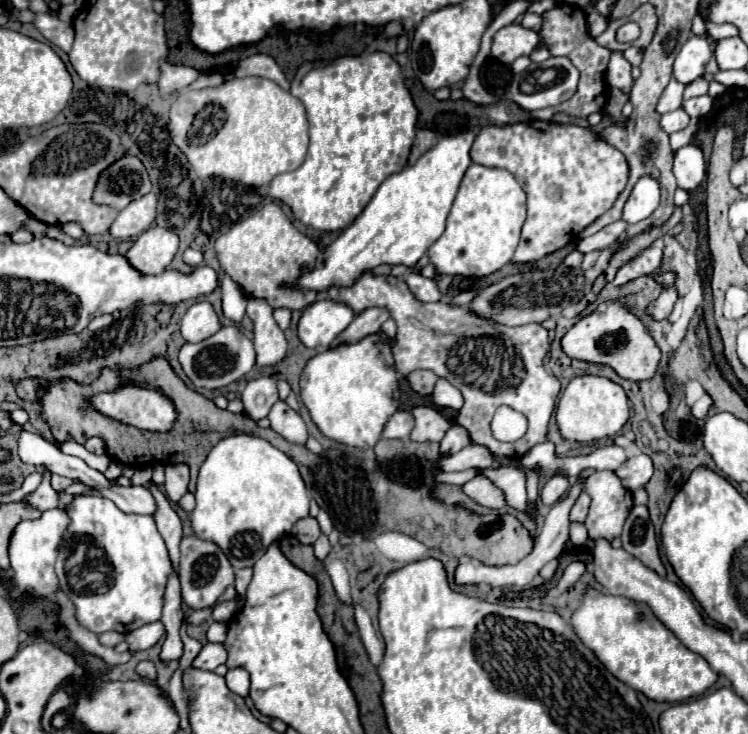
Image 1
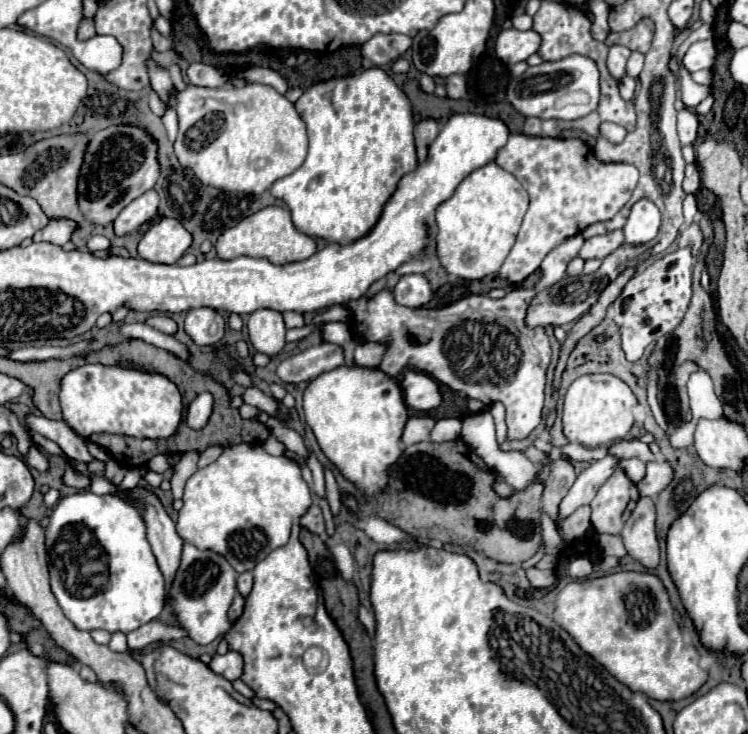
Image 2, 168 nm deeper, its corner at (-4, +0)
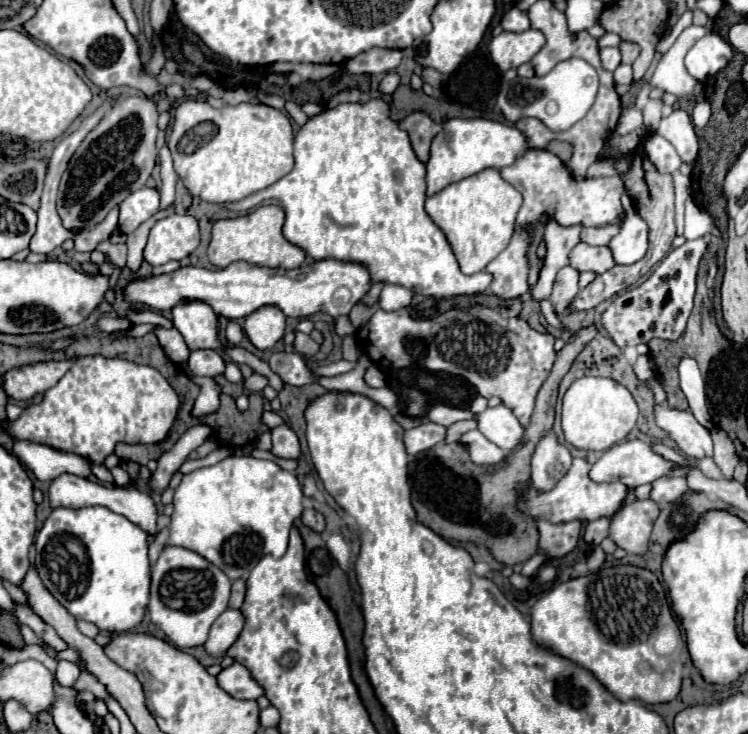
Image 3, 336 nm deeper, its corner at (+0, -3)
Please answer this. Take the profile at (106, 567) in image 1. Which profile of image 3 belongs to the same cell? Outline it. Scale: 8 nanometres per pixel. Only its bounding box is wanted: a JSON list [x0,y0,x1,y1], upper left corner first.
[36,506,152,634]

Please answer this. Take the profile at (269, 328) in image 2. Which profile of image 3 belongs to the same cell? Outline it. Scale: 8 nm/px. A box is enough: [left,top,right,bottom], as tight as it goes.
[244,306,284,350]

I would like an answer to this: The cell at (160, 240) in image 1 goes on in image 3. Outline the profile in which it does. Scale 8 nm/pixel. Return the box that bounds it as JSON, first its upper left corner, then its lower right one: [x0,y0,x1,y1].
[144,214,200,266]

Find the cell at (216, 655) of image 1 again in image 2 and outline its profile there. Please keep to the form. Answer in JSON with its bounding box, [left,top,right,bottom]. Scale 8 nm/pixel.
[210,651,244,681]

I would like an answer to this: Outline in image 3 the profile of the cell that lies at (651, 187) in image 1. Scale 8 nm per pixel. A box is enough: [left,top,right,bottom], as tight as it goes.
[608,210,648,264]

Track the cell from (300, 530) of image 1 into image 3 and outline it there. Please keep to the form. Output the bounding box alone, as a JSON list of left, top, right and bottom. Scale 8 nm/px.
[302,508,326,532]

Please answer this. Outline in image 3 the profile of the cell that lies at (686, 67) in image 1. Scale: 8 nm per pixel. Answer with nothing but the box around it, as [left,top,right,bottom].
[686,34,732,80]

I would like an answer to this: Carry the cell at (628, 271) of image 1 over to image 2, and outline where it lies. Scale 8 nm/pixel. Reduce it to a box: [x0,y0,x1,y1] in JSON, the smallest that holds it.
[608,247,694,361]

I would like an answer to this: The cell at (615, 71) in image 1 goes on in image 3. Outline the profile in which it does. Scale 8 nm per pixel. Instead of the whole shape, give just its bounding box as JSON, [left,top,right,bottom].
[600,48,620,72]

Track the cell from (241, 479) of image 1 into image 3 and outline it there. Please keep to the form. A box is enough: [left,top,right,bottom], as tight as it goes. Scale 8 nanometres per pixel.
[168,454,304,580]

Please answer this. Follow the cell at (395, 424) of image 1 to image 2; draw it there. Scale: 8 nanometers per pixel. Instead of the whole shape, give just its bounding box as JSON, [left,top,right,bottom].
[402,415,436,447]

